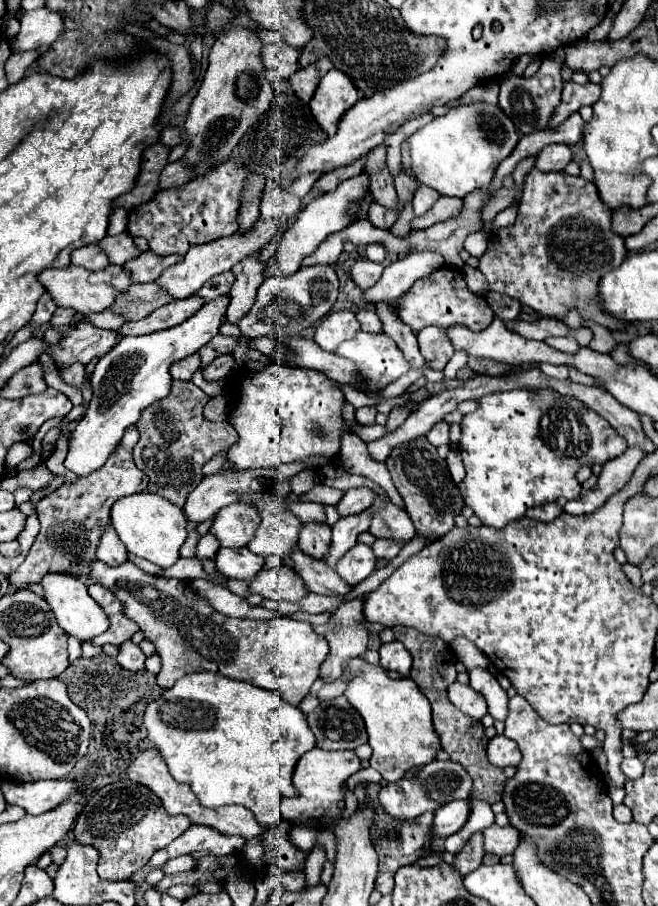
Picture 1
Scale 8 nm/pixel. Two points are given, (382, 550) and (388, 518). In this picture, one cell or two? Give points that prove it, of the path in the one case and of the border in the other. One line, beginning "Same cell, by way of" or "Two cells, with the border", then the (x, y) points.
Two cells, with the border (376, 538), (384, 537), (406, 542)

